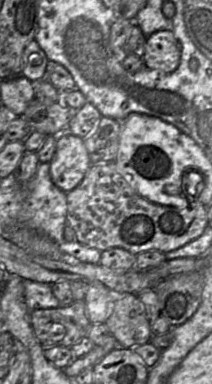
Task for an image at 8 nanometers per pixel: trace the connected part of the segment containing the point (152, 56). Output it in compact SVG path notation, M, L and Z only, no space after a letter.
M160 30L149 35L142 58L148 69L174 72L180 64L181 50L173 32Z

